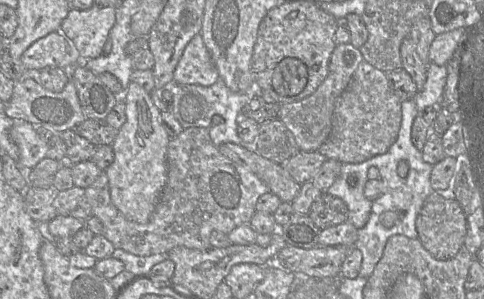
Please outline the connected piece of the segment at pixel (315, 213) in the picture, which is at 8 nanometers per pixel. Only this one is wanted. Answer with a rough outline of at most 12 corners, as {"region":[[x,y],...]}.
{"region":[[322,193],[308,215],[323,230],[348,221],[342,199]]}

